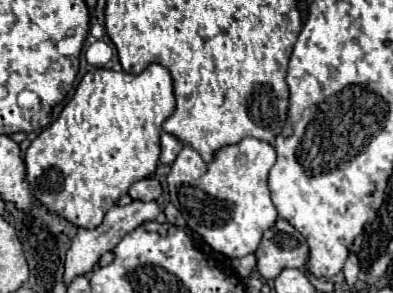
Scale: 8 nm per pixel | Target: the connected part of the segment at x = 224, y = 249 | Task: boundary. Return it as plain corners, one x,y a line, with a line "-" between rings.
245,137
237,145
221,147
215,153
213,161
209,163
203,161
201,155
191,145
185,145
177,155
177,159
171,163
171,171
167,175
171,203
181,211
189,227
195,229
205,239
205,243
211,245
215,251
223,253
229,259
245,257
249,253
255,253
263,231
267,227
273,227
277,221
277,209
271,201
267,187
267,173
273,167
273,163
275,163
275,149
267,141
259,141
253,137

